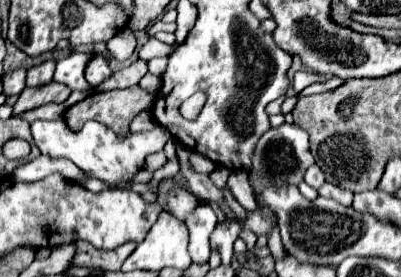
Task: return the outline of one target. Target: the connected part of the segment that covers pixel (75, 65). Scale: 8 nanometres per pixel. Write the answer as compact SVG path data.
M71 53L69 57L57 61L57 69L55 69L55 81L67 85L71 91L91 91L89 83L85 83L85 67L89 65L89 61L95 57L97 53Z

